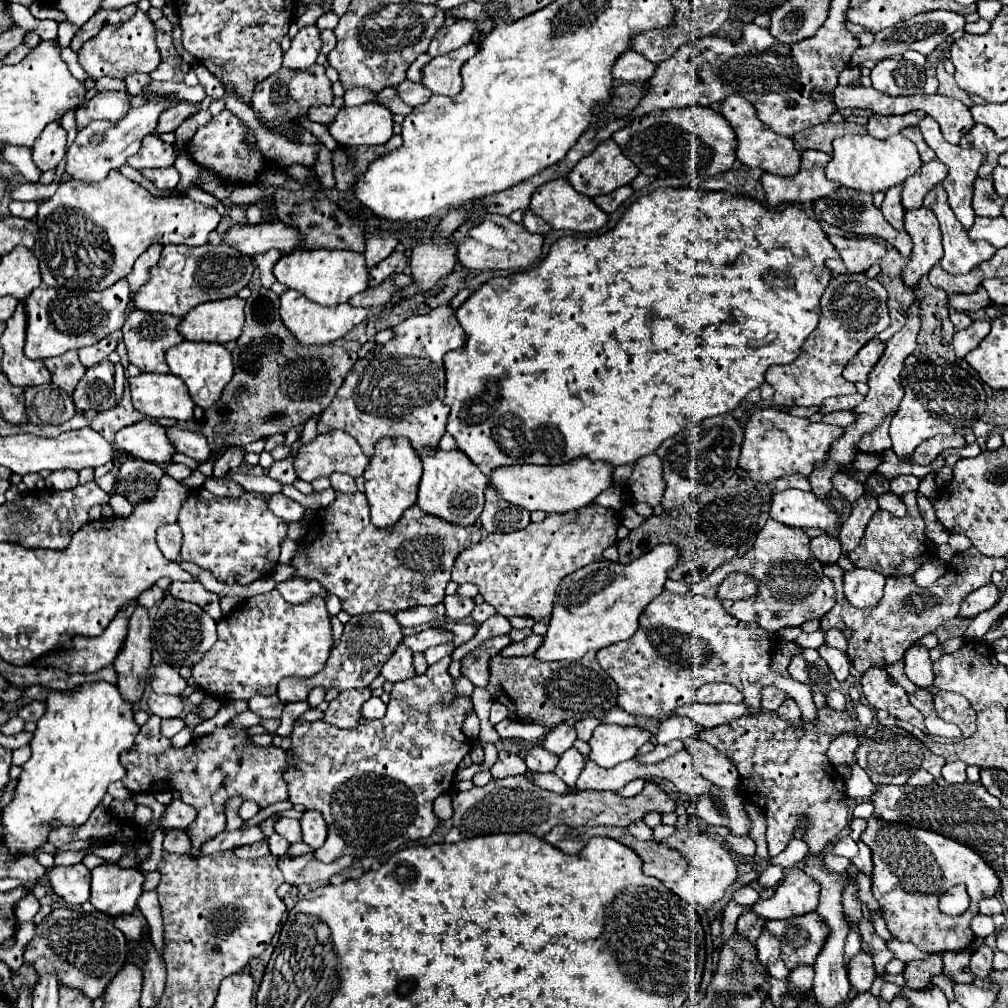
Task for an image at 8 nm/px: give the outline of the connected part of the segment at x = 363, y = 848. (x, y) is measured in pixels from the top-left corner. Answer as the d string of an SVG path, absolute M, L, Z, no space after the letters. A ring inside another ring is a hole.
M445 657L429 665L425 675L395 683L383 719L363 719L353 729L337 729L325 721L295 721L291 751L297 767L283 777L289 783L289 799L293 803L317 809L325 817L329 835L323 847L313 853L319 861L331 863L343 855L363 859L395 853L407 841L429 837L439 825L441 819L433 813L433 801L453 787L455 771L471 751L471 739L463 733L463 721L473 711L473 701L457 693L455 681L447 673L449 663L451 659ZM447 693L455 695L451 703L443 701Z

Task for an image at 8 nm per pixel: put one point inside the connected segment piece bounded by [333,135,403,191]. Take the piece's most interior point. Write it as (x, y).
(348, 162)

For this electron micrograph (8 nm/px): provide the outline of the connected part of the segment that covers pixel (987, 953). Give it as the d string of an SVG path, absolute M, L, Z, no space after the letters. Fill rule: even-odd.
M987 945L978 948L969 961L969 969L977 979L988 978L991 972L991 961L993 961L994 951Z

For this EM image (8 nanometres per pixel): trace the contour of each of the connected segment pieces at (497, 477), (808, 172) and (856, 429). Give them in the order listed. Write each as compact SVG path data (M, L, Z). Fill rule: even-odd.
M579 457L573 459L565 465L557 465L557 467L543 467L543 465L511 465L511 467L499 467L493 471L491 477L491 485L501 493L501 497L505 497L505 501L525 507L529 511L541 509L545 513L567 513L567 511L575 511L581 507L587 507L599 493L607 491L613 485L613 465L605 465L605 461L589 461L587 457Z
M807 149L801 153L801 171L797 175L777 177L771 173L763 173L761 183L767 203L771 207L779 207L781 203L813 203L837 191L839 185L827 181L823 171L829 161L831 155Z
M915 299L911 303L911 307L907 309L905 313L905 327L893 335L887 343L885 343L885 353L881 355L881 359L875 363L873 371L869 373L869 393L867 397L863 399L863 403L859 403L855 409L851 409L851 413L855 415L855 423L849 425L849 429L845 429L845 435L841 439L837 439L831 449L829 449L829 457L825 457L825 461L821 461L821 465L817 465L815 473L809 475L809 483L811 483L811 489L817 497L827 497L833 489L833 477L841 471L841 465L851 465L855 455L857 455L857 441L861 437L865 437L865 433L871 433L873 429L877 429L877 425L881 425L881 421L885 421L885 417L891 417L899 411L899 403L903 399L903 387L901 387L901 371L905 367L905 359L913 353L915 349L915 339L917 339L917 333L921 329L921 315L919 315L919 309L921 309L921 301Z

